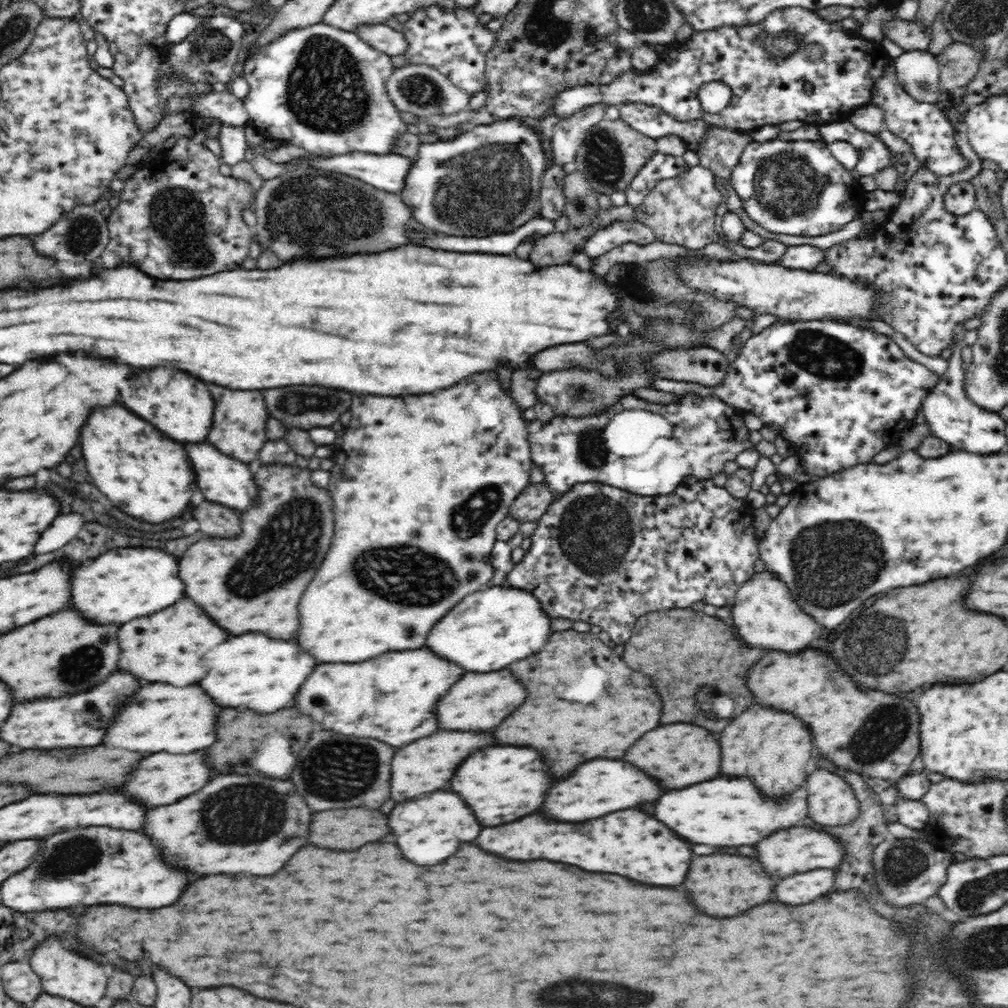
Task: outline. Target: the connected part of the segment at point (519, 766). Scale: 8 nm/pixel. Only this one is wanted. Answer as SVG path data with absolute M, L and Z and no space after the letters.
M498 746L470 756L456 772L452 790L462 794L484 826L500 826L540 810L540 802L544 802L544 794L548 794L552 782L556 782L556 778L544 770L544 758L540 758L536 750Z

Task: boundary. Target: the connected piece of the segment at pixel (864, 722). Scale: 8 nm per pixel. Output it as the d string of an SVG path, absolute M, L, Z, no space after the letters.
M771 650L750 667L750 674L746 674L746 686L750 686L750 692L754 692L762 704L800 716L804 724L812 728L814 746L834 764L844 766L844 770L871 778L882 778L896 785L902 777L911 773L914 742L916 756L920 754L920 712L914 702L878 690L860 690L860 686L856 686L856 682L852 682L852 678L848 678L840 666L836 666L832 654L820 650L804 650L798 654Z

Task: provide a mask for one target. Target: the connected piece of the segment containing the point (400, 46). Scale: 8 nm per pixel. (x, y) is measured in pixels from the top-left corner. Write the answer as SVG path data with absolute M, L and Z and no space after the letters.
M380 23L379 25L359 25L353 33L382 54L398 56L405 53L407 42L401 32Z

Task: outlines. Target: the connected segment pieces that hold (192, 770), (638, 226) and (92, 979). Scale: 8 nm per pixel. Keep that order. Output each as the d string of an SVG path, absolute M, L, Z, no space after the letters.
M152 754L146 758L134 778L126 784L124 792L134 794L140 798L146 806L168 806L172 802L178 802L180 798L186 798L188 794L194 794L196 790L202 790L210 780L214 778L214 768L208 762L206 754Z
M616 220L609 226L596 230L592 236L588 236L580 251L593 259L627 242L646 246L656 240L652 229L641 222Z
M46 936L40 944L33 946L32 954L28 960L30 960L32 970L42 978L44 992L48 992L52 996L62 996L62 998L74 1000L82 1006L92 1006L100 998L104 998L108 978L106 978L102 966L98 962L94 962L92 958L86 958L78 952L68 950L60 938Z

